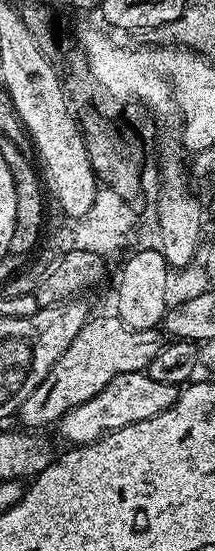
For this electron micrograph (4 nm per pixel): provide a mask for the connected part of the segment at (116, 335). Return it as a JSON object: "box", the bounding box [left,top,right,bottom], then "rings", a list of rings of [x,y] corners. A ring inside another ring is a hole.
{"box":[19,312,163,428],"rings":[[[113,312],[102,318],[90,317],[83,328],[79,328],[79,336],[71,340],[67,352],[63,352],[61,359],[38,384],[35,392],[23,400],[19,411],[20,425],[25,428],[41,428],[37,426],[60,423],[62,416],[71,412],[71,408],[79,408],[79,404],[87,404],[87,400],[99,396],[99,392],[103,392],[103,388],[107,388],[115,376],[148,371],[151,360],[155,360],[162,345],[163,334],[160,329],[132,330]]]}

